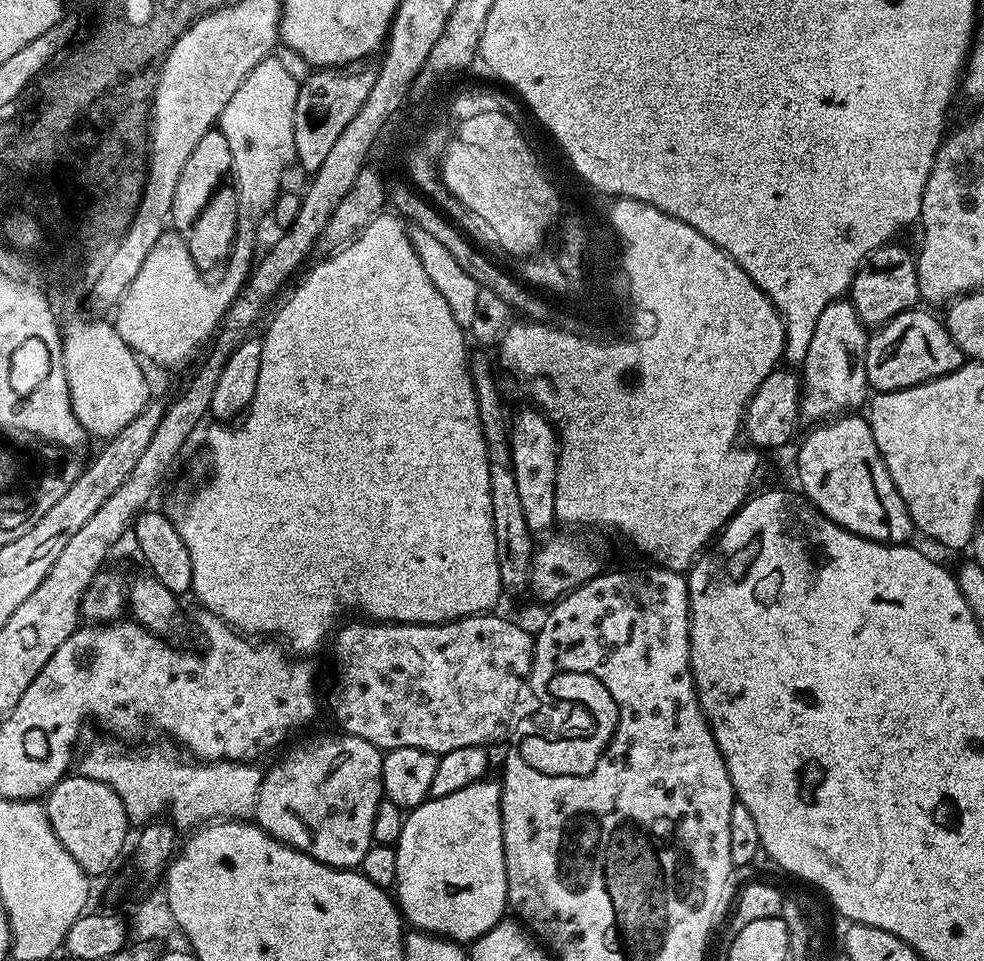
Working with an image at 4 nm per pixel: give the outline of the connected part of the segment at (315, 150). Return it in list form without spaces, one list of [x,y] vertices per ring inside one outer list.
[[[368,62],[349,64],[345,67],[321,67],[312,70],[305,80],[299,81],[298,98],[294,102],[294,146],[297,165],[307,175],[315,173],[327,153],[334,146],[338,134],[346,128],[346,122],[354,118],[358,106],[366,102],[376,81],[376,68]]]

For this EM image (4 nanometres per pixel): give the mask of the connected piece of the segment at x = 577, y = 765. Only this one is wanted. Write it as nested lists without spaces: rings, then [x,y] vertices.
[[[554,672],[556,676],[552,676],[552,684],[556,686],[554,690],[550,690],[547,694],[574,694],[574,698],[578,698],[578,702],[586,708],[584,718],[578,716],[578,720],[574,720],[576,724],[580,724],[582,734],[588,734],[588,740],[564,740],[564,742],[556,742],[556,744],[544,744],[544,740],[526,740],[524,742],[524,758],[516,758],[516,760],[524,760],[524,766],[528,766],[530,770],[546,770],[546,772],[588,772],[596,760],[596,754],[600,752],[600,748],[604,746],[606,738],[612,732],[614,720],[616,720],[616,710],[614,704],[610,700],[610,696],[606,694],[606,690],[592,678],[586,676],[572,676],[572,674],[562,674],[562,672]]]

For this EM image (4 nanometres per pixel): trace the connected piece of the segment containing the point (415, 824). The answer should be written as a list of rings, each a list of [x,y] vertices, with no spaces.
[[[485,778],[462,790],[454,790],[454,794],[425,800],[405,815],[400,841],[394,847],[398,854],[394,899],[403,919],[409,925],[412,923],[413,929],[457,942],[471,942],[486,934],[486,930],[494,927],[499,920],[505,919],[508,883],[502,842],[500,784],[497,781]]]

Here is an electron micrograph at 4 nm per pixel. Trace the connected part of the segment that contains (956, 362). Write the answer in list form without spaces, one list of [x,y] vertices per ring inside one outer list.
[[[917,306],[898,314],[890,322],[869,335],[866,350],[866,378],[869,389],[876,392],[897,392],[925,384],[939,376],[958,370],[966,362],[963,350],[950,338],[948,328],[939,315],[931,316]]]

